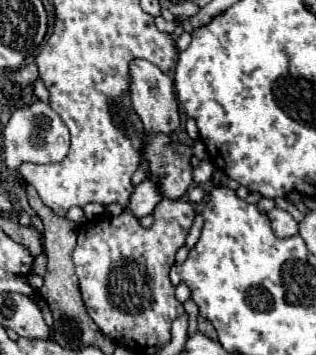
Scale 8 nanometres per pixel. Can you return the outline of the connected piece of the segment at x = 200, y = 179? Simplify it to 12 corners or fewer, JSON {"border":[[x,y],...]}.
{"border":[[205,158],[193,168],[193,180],[205,184],[213,178],[213,164]]}

